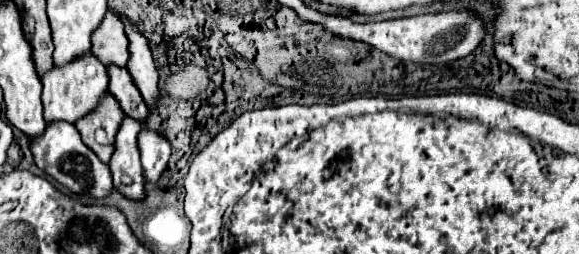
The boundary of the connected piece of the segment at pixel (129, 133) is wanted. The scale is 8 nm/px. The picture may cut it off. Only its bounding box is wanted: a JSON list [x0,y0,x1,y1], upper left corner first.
[109,117,147,201]

